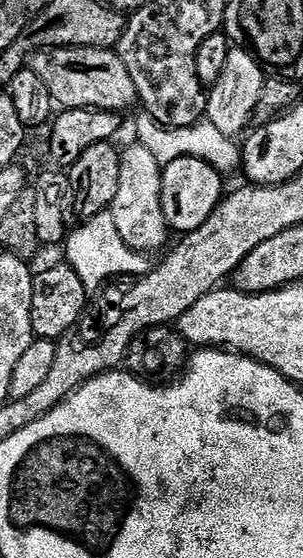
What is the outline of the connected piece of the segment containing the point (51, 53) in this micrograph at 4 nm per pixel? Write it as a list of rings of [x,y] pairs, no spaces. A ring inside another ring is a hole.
[[[44,49],[34,54],[28,65],[44,79],[48,91],[63,110],[106,109],[121,114],[122,109],[139,104],[136,84],[114,49]]]

